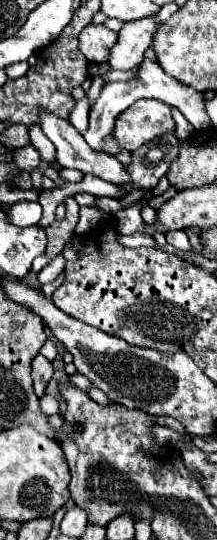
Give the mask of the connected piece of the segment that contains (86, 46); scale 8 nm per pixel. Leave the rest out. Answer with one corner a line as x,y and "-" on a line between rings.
89,24
79,34
79,50
93,64
103,64
109,58
109,50
115,42
117,34
103,24

